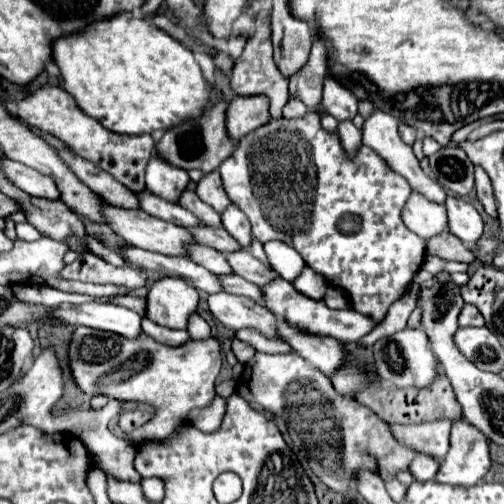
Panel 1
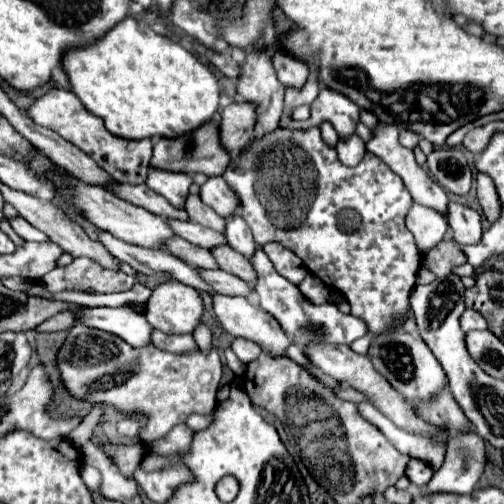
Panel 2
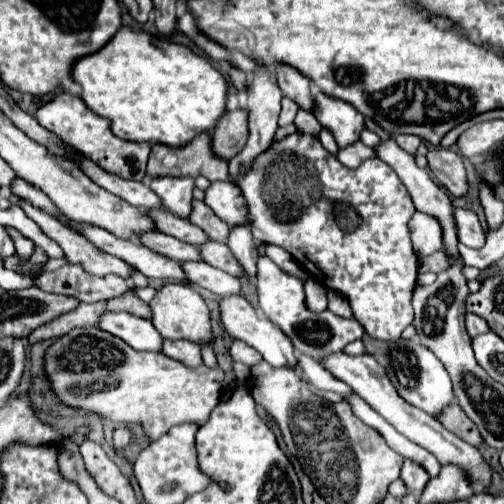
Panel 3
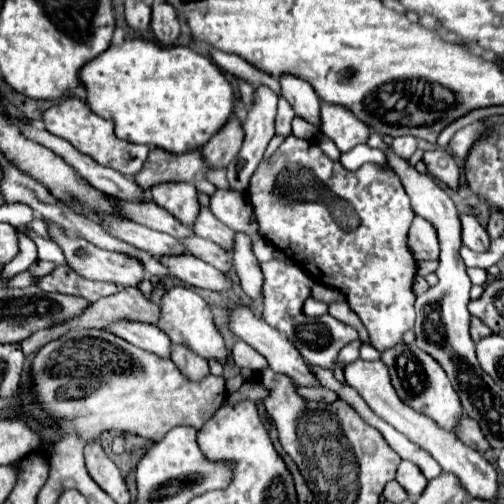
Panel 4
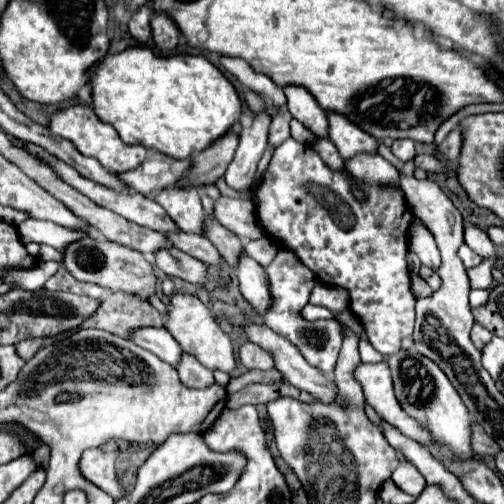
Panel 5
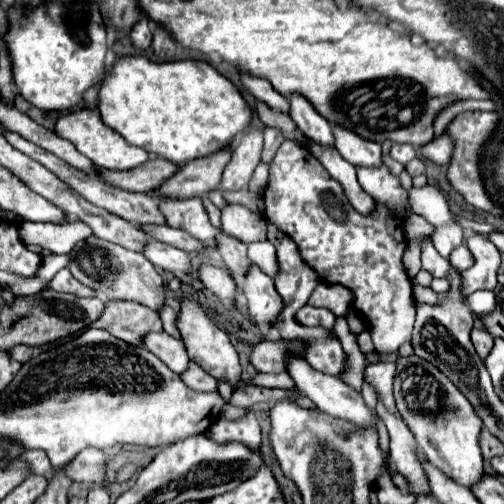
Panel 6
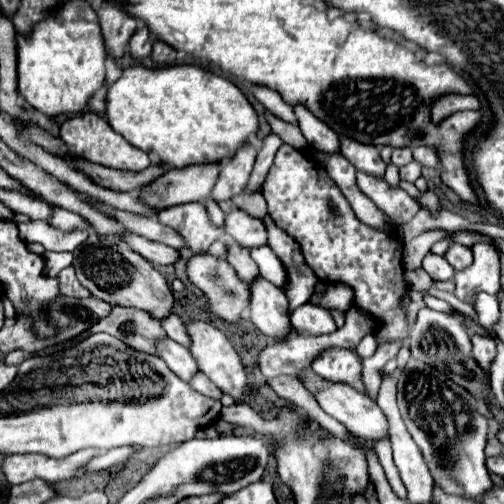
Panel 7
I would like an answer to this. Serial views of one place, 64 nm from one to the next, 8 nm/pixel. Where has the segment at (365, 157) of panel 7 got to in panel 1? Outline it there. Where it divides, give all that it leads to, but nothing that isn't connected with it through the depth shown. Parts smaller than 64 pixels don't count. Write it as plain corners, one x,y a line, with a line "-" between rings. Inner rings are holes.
328,74
324,80
324,96
322,96
320,112
330,112
336,120
348,120
356,116
358,100
354,92
350,92
334,76

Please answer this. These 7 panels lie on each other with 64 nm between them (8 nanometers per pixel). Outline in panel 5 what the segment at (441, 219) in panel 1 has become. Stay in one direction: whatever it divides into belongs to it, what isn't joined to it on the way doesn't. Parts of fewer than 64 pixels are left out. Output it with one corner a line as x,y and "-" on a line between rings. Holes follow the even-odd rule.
412,224
408,232
410,250
420,258
422,264
432,266
434,270
440,266
440,252
434,242
432,232
424,224

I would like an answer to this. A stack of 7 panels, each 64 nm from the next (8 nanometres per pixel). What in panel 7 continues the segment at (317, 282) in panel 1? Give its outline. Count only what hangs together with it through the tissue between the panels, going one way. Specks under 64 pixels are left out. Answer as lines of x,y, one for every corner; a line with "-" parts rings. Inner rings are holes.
302,304
300,308
296,308
290,314
290,322
296,328
298,334
312,334
312,336
320,336
320,334
330,334
336,330
336,324
332,320
332,314
326,308
318,308
308,304

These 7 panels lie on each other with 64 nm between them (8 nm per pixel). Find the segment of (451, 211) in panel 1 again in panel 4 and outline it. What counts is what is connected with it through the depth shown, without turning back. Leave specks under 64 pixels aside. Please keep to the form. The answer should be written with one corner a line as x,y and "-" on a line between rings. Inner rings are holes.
460,212
460,224
462,224
462,244
466,244
470,250
476,250
476,252
488,250
490,236
486,228
480,226
476,216

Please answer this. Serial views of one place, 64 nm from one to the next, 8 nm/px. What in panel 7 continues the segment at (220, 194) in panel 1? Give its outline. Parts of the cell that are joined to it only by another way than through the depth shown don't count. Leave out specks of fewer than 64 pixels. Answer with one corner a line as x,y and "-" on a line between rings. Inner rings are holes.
234,208
226,214
224,228
226,228
226,234
230,234
238,244
246,248
266,244
266,228
262,220
246,214
240,208

